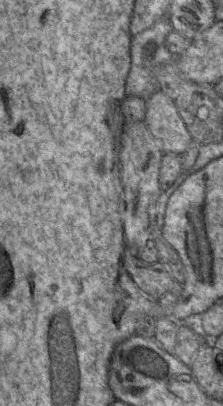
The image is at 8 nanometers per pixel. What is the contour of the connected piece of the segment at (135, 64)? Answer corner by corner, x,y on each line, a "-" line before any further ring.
168,17
157,20
150,28
132,36
130,69
125,84
126,96
148,98
157,91
152,64
166,63
174,56
165,46
173,27

